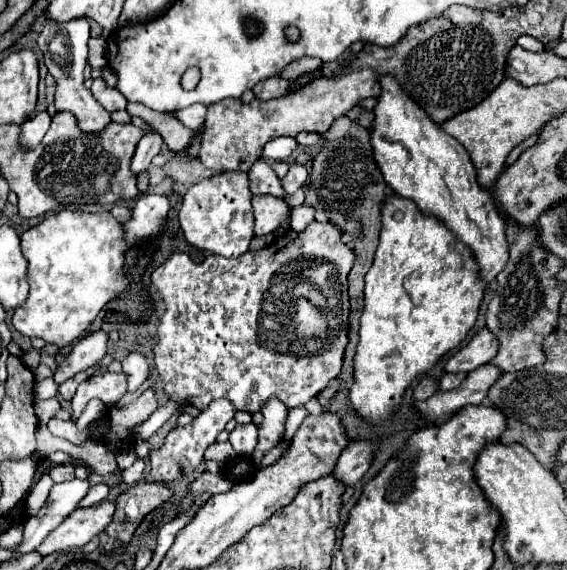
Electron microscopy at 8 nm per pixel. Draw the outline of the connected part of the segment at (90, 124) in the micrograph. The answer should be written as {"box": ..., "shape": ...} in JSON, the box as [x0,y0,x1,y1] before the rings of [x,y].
{"box":[39,19,111,133],"shape":[[[75,19],[69,23],[53,23],[45,21],[43,31],[39,33],[39,49],[43,51],[43,61],[47,71],[55,77],[57,91],[55,91],[55,109],[73,113],[79,131],[83,133],[101,133],[111,123],[109,111],[105,111],[91,91],[85,87],[83,69],[87,65],[87,41],[89,41],[89,23],[85,19]]]}

